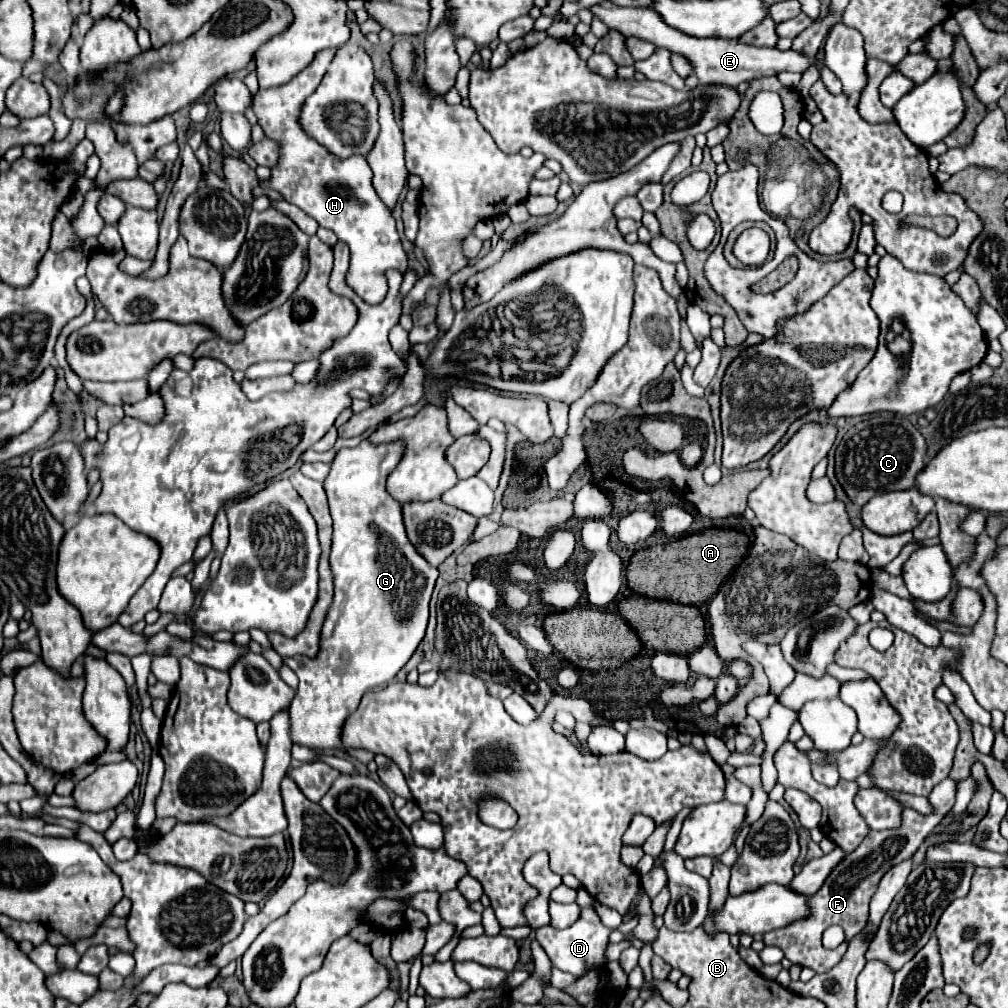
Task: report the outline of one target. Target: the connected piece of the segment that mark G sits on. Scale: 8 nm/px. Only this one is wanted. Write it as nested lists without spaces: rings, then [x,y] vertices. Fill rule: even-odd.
[[[363,441],[353,449],[341,449],[333,463],[331,473],[325,479],[325,491],[329,499],[329,509],[333,517],[333,549],[331,549],[331,569],[335,575],[335,597],[333,605],[327,613],[321,647],[317,657],[309,659],[303,655],[285,659],[297,677],[299,689],[291,703],[291,739],[293,743],[313,747],[313,749],[343,749],[349,757],[369,763],[375,753],[365,749],[345,749],[341,743],[341,731],[345,719],[357,709],[361,697],[387,681],[391,681],[401,667],[411,659],[417,645],[425,637],[427,619],[429,619],[429,599],[435,587],[435,579],[439,571],[431,567],[409,543],[401,503],[387,493],[387,477],[397,467],[405,453],[403,441],[391,443],[369,443]]]

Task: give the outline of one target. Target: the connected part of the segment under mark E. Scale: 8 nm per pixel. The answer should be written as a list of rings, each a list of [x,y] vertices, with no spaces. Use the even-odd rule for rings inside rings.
[[[609,1],[597,3],[593,7],[589,7],[593,11],[593,15],[597,15],[605,25],[609,25],[611,29],[621,31],[627,37],[637,37],[643,41],[653,43],[655,47],[663,47],[669,49],[671,53],[677,53],[681,57],[685,57],[691,65],[695,75],[699,77],[701,85],[731,85],[737,87],[741,81],[753,81],[753,79],[761,79],[761,77],[771,77],[777,75],[781,71],[791,71],[803,73],[811,65],[817,65],[817,59],[809,59],[797,51],[779,51],[777,47],[753,47],[753,45],[745,45],[739,39],[717,39],[717,37],[705,37],[705,39],[697,39],[691,35],[685,35],[673,27],[669,27],[665,21],[661,21],[661,15],[655,15],[653,9],[639,9],[639,7],[617,7]]]

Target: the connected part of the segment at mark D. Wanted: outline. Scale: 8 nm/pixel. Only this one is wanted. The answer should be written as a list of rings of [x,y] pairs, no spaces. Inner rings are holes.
[[[579,889],[579,897],[577,901],[583,905],[583,913],[581,917],[567,929],[553,929],[551,925],[545,925],[545,927],[539,927],[537,929],[537,941],[541,943],[541,947],[545,949],[545,953],[549,955],[551,963],[555,969],[559,971],[565,971],[565,973],[571,973],[573,977],[583,977],[587,975],[589,971],[603,971],[605,965],[607,965],[607,959],[601,955],[607,951],[607,945],[609,945],[609,935],[613,929],[605,927],[601,923],[601,919],[597,917],[597,913],[591,909],[591,903],[593,899],[589,897],[589,893],[585,889]],[[601,959],[601,961],[599,961]]]

